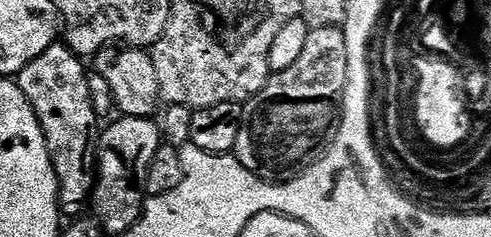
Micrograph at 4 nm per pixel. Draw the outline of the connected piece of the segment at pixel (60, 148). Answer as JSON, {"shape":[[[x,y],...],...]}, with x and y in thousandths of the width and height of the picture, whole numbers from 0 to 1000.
{"shape":[[[114,177],[100,194],[100,211],[92,211],[92,228],[75,228],[75,245],[67,245],[67,262],[59,262],[59,278],[51,278],[35,312],[39,376],[63,435],[63,460],[92,565],[92,616],[100,633],[100,667],[108,684],[120,772],[120,890],[130,916],[145,911],[136,920],[161,920],[179,890],[189,806],[189,629],[198,608],[198,494],[181,397],[181,304],[179,291],[169,291],[169,270],[165,241],[136,198],[134,181]]]}

